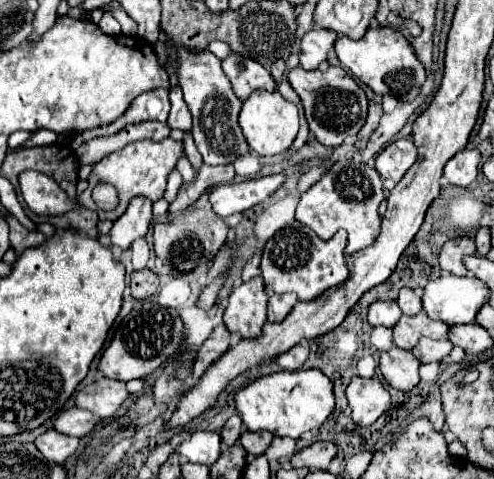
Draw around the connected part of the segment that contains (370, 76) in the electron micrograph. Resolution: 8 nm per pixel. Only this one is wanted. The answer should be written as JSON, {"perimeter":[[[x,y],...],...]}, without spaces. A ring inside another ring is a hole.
{"perimeter":[[[369,28],[361,40],[339,36],[335,42],[335,52],[343,66],[349,68],[349,72],[359,78],[359,82],[369,86],[379,96],[393,94],[399,100],[413,102],[427,78],[427,70],[423,62],[419,62],[411,42],[407,42],[407,38],[403,38],[403,34],[393,28]]]}

